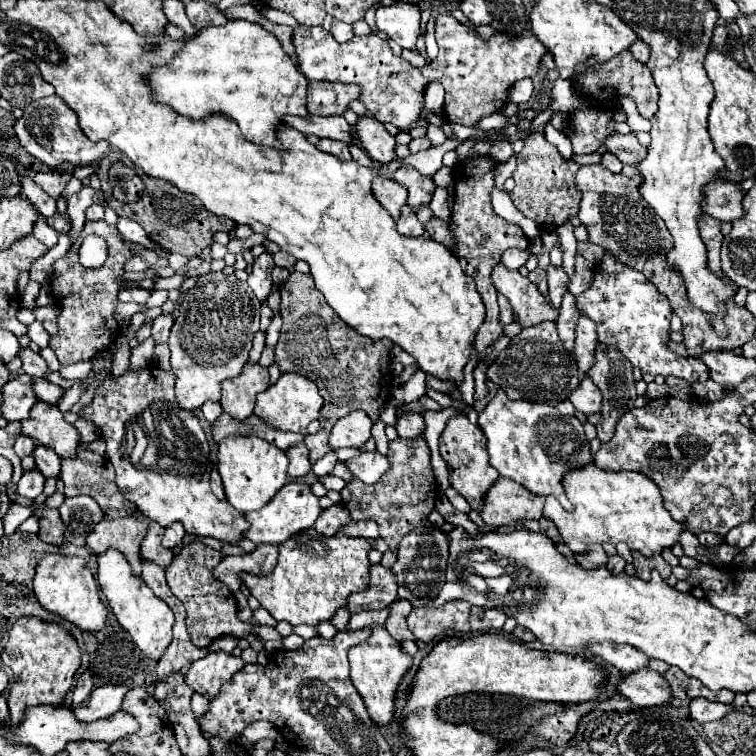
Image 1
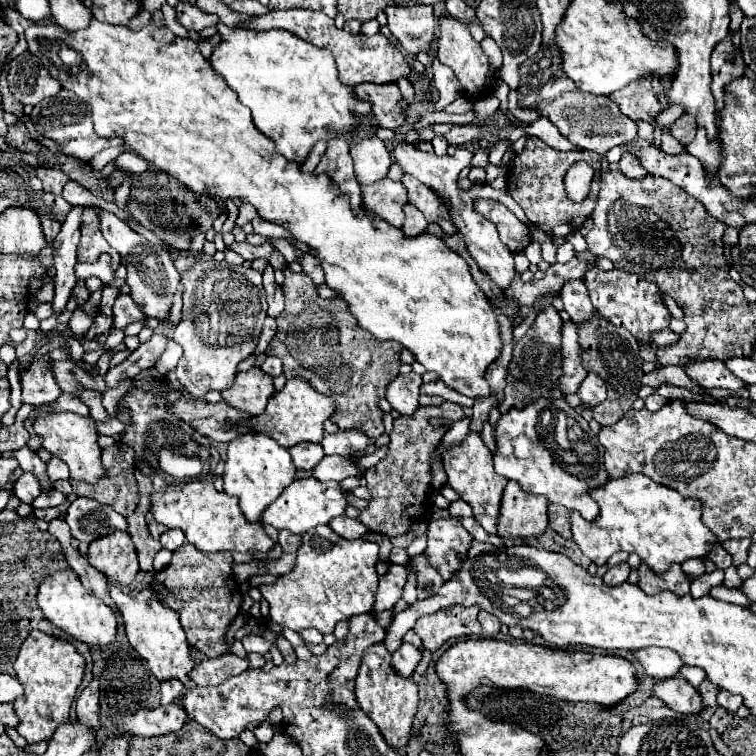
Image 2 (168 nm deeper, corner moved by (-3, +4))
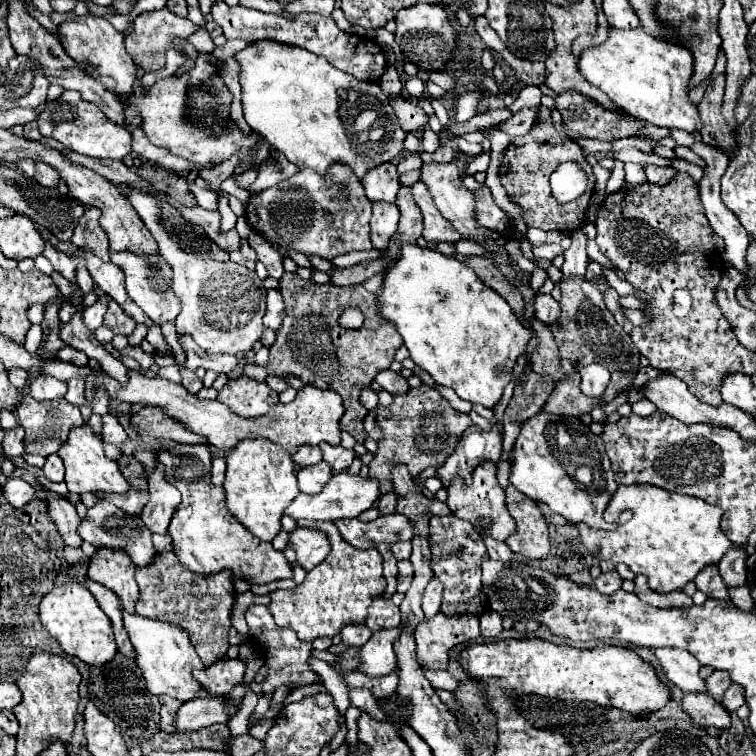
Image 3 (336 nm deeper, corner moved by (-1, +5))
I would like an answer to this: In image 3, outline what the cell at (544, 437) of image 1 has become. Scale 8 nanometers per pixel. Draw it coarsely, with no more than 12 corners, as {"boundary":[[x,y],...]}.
{"boundary":[[538,412],[510,482],[570,524],[606,528],[616,492],[604,442]]}

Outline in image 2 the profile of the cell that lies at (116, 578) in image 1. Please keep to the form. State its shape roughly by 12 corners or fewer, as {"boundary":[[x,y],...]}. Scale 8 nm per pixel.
{"boundary":[[114,587],[132,649],[158,681],[196,667],[178,613]]}

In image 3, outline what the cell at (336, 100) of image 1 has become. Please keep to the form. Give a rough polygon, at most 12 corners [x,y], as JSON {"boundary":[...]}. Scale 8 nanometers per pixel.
{"boundary":[[394,96],[394,108],[402,130],[424,128],[428,116],[404,96]]}

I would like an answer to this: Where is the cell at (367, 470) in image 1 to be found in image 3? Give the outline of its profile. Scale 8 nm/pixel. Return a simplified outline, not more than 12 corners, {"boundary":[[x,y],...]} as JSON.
{"boundary":[[322,460],[316,466],[300,468],[298,488],[316,494],[332,478],[330,466]]}

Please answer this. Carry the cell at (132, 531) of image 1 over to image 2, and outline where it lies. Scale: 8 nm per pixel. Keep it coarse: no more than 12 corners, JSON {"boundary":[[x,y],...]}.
{"boundary":[[128,533],[90,543],[88,563],[124,587],[140,571]]}

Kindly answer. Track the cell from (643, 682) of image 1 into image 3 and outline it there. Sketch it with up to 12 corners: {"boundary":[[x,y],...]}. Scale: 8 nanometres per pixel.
{"boundary":[[684,694],[682,710],[700,726],[728,728],[730,714],[710,694]]}

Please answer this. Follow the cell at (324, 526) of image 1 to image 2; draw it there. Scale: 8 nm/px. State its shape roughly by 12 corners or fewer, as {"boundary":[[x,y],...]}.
{"boundary":[[346,515],[332,519],[330,527],[344,539],[360,539],[370,529]]}

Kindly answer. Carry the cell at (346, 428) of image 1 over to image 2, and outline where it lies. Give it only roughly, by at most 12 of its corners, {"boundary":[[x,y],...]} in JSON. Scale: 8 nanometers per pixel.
{"boundary":[[356,431],[324,435],[326,455],[352,457],[368,447],[368,439]]}

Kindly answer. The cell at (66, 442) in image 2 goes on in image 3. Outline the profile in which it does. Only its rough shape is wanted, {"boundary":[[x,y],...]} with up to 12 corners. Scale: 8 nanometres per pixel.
{"boundary":[[88,426],[70,430],[58,456],[70,492],[126,492]]}

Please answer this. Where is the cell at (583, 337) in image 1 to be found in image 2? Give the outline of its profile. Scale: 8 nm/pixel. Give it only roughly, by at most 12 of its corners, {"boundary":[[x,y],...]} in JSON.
{"boundary":[[584,279],[560,289],[564,309],[574,323],[594,311]]}

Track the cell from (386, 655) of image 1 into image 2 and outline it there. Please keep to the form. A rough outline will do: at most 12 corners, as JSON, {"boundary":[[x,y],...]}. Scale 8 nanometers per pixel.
{"boundary":[[382,643],[354,693],[394,749],[408,745],[418,687],[394,673]]}

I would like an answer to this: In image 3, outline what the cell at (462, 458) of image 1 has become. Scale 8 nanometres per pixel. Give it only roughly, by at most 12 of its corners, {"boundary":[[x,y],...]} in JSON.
{"boundary":[[494,462],[472,482],[456,476],[446,504],[478,534],[504,542],[514,532]]}

